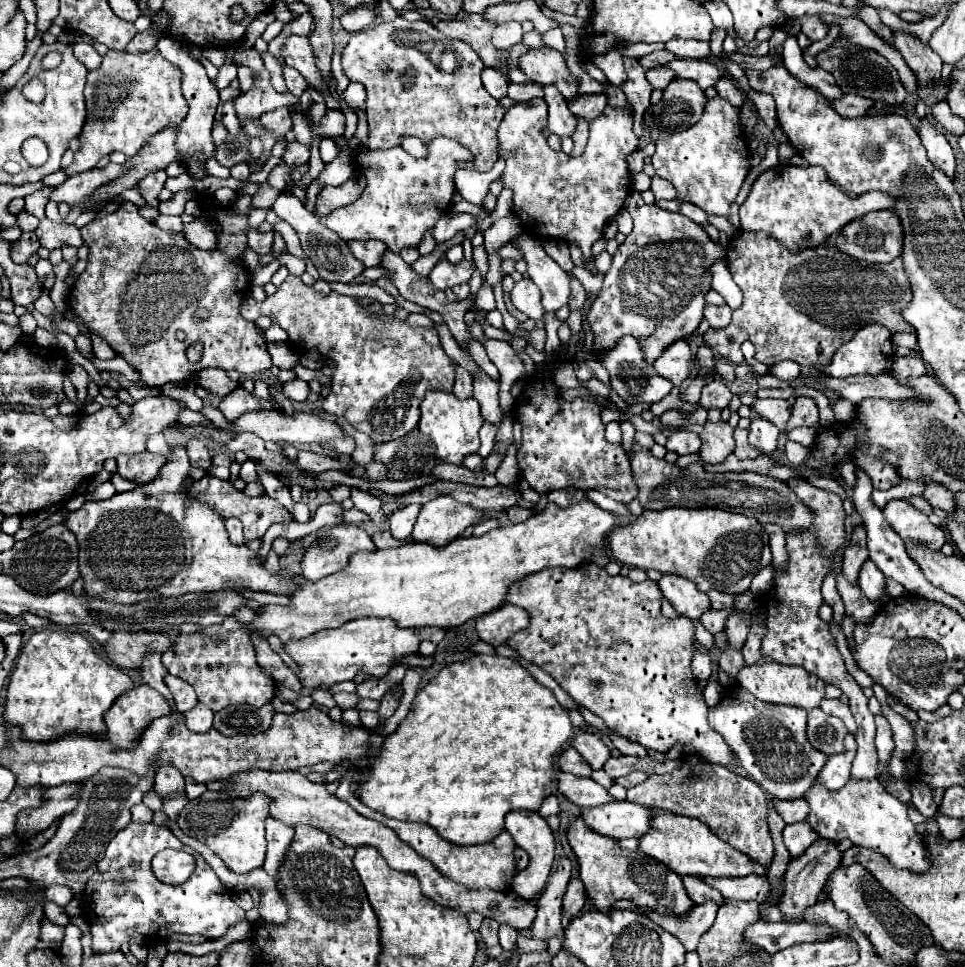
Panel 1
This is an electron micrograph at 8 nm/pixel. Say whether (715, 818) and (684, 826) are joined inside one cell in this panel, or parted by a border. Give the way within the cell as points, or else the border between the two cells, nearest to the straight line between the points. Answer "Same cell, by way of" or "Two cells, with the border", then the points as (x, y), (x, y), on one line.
Two cells, with the border (652, 811), (661, 810), (662, 812), (671, 812), (698, 819), (706, 826), (709, 826), (709, 829), (719, 839), (729, 843), (731, 847), (738, 851)

